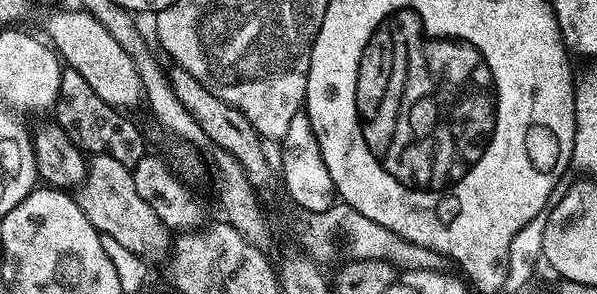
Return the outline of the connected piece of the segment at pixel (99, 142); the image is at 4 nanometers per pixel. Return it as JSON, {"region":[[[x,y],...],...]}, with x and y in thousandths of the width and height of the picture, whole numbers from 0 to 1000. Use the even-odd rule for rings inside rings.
{"region":[[[109,231],[101,252],[92,384],[92,422],[101,425],[104,446],[111,446],[114,469],[142,527],[188,531],[216,568],[228,561],[231,541],[245,531],[241,466],[235,456],[233,432],[214,401],[219,395],[164,337],[164,323],[157,323],[157,296],[151,296],[151,282],[144,282],[144,269],[137,269],[137,255],[131,255],[127,235]]]}

